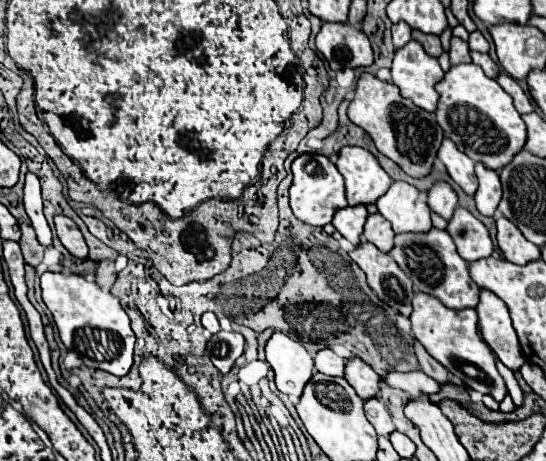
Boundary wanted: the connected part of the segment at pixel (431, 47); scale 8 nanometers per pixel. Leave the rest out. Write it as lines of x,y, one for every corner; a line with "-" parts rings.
413,31
413,39
415,39
417,43
421,43
423,49
425,49
425,53
429,53
429,55
435,57
435,59
443,53
441,41
439,41
439,37
435,37
435,35
425,35
425,33
421,33
421,31

